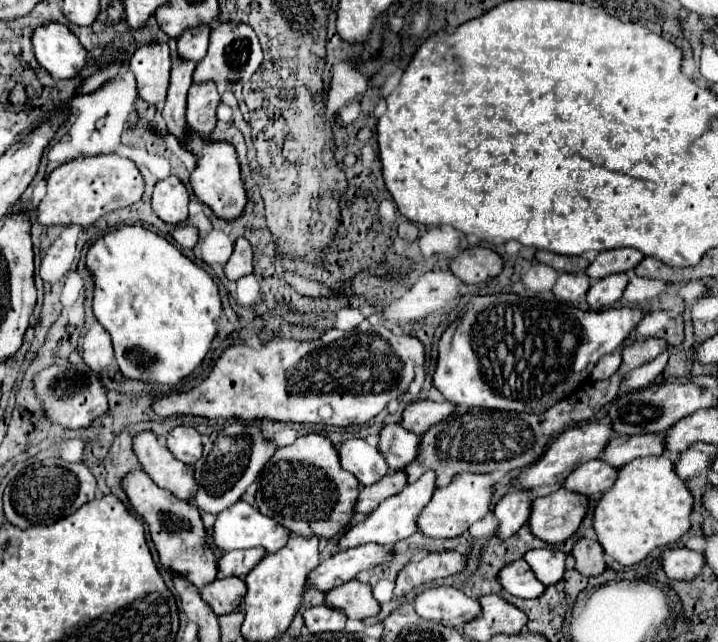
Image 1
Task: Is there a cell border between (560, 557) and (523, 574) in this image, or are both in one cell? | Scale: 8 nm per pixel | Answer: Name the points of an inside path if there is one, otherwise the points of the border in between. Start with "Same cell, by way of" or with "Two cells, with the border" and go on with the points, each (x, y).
Two cells, with the border (523, 559), (528, 561), (540, 582), (546, 583), (547, 587)

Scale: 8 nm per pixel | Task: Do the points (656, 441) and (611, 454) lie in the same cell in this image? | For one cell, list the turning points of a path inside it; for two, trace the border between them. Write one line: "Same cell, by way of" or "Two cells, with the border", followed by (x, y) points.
Same cell, by way of (630, 445)

